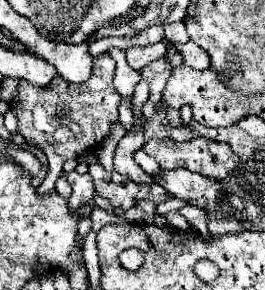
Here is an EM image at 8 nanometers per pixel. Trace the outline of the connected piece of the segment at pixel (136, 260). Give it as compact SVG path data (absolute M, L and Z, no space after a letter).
M125 249L121 253L121 265L127 271L137 271L143 265L143 253L141 253L141 249Z

